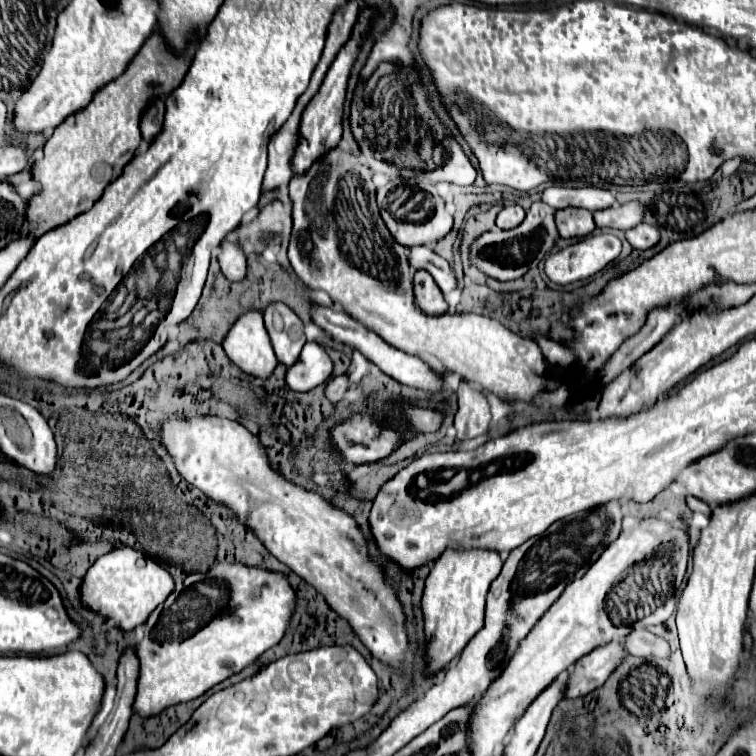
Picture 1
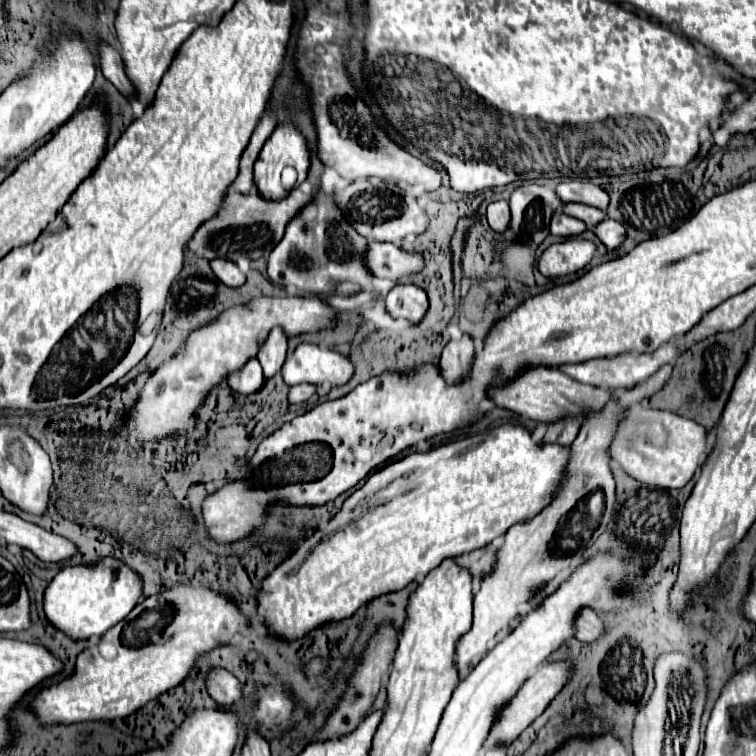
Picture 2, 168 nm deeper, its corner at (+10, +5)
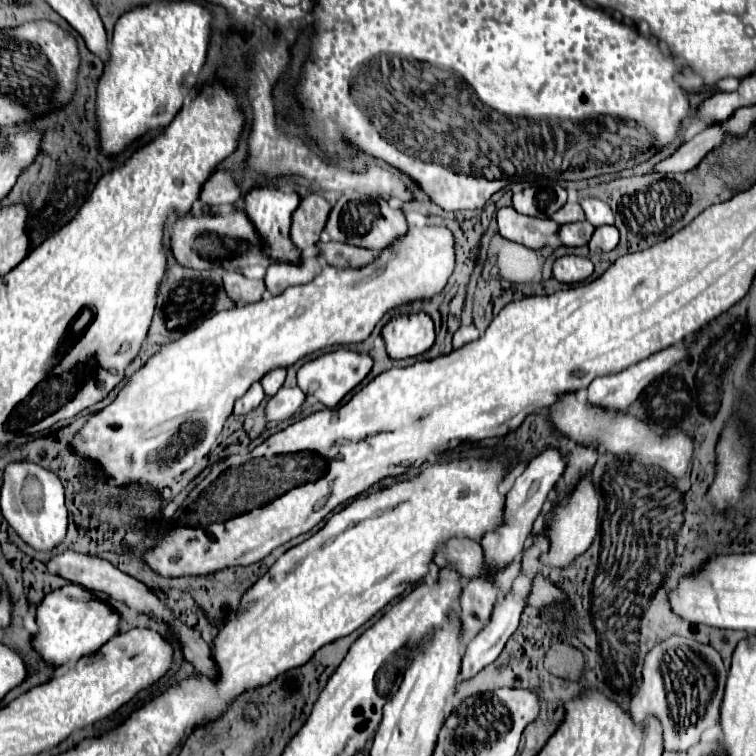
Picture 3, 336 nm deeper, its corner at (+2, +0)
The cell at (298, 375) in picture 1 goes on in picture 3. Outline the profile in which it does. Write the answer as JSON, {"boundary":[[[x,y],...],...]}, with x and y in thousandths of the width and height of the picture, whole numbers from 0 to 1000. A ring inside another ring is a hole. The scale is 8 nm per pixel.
{"boundary":[[[447,462],[423,470],[415,478],[407,478],[394,488],[394,512],[405,522],[415,522],[426,536],[431,538],[444,538],[450,528],[463,520],[492,488],[492,472],[487,467],[474,467],[463,462]]]}

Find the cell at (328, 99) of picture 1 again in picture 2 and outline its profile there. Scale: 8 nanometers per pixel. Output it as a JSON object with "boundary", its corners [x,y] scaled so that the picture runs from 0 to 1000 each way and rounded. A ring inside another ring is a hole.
{"boundary":[[[378,161],[378,164],[370,164],[362,177],[352,185],[339,217],[336,217],[336,238],[339,238],[339,246],[341,246],[341,254],[347,259],[354,259],[360,265],[365,262],[373,262],[381,257],[381,251],[373,246],[373,238],[370,238],[370,230],[378,220],[389,220],[394,225],[394,238],[392,238],[392,246],[399,243],[405,238],[405,230],[407,230],[407,222],[410,222],[410,196],[407,196],[407,185],[405,180],[397,175],[397,169],[389,164],[389,161]]]}

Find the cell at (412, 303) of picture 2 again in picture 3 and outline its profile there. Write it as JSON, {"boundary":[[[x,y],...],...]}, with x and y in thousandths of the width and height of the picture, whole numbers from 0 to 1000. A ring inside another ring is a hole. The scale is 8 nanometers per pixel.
{"boundary":[[[563,414],[521,419],[508,430],[505,448],[516,475],[553,472],[574,454],[574,427]]]}

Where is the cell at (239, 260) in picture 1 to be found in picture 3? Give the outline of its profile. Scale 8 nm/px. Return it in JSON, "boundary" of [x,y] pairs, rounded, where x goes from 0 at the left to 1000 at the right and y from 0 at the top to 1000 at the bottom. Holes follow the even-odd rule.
{"boundary":[[[299,361],[294,366],[296,372],[296,382],[299,390],[312,401],[339,401],[347,396],[349,388],[349,372],[339,372],[339,369],[325,369],[320,361]]]}

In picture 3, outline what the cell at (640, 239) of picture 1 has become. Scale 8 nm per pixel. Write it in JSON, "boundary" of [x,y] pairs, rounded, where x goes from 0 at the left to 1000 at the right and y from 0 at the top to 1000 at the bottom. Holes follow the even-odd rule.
{"boundary":[[[799,298],[799,300],[791,300],[783,311],[783,316],[778,319],[778,329],[783,335],[802,335],[802,332],[810,332],[820,319],[820,308],[812,298]]]}

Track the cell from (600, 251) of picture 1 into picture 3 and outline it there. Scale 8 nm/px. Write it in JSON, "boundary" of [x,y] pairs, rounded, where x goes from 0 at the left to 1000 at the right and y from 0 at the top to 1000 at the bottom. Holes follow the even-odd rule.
{"boundary":[[[749,337],[741,340],[733,348],[733,366],[741,374],[757,377],[757,374],[767,374],[772,369],[778,369],[786,358],[786,351],[780,343],[775,340],[765,340],[765,337]]]}

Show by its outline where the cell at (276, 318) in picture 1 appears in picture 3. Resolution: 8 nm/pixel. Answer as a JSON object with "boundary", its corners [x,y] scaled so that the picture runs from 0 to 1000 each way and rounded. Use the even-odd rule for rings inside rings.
{"boundary":[[[362,488],[362,491],[352,493],[344,501],[344,509],[347,509],[352,525],[360,525],[362,520],[368,520],[368,515],[376,509],[376,501],[378,501],[378,488]]]}

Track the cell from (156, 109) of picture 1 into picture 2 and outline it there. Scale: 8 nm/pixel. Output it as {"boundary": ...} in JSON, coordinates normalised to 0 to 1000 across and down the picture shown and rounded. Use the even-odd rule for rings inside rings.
{"boundary":[[[132,58],[132,93],[159,119],[161,127],[167,127],[169,132],[180,130],[180,114],[167,101],[161,74],[143,58]]]}

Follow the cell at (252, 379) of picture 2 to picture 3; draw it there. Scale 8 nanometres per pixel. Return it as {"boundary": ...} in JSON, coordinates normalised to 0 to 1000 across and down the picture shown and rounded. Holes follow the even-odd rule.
{"boundary":[[[344,507],[333,509],[333,512],[323,520],[323,525],[317,525],[317,528],[312,530],[312,536],[310,536],[310,549],[325,549],[325,546],[336,544],[336,541],[347,533],[347,528],[349,528],[349,517],[344,515]]]}

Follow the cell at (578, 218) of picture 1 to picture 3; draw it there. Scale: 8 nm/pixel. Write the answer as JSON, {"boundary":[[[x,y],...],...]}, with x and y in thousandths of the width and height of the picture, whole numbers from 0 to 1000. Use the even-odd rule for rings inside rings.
{"boundary":[[[762,292],[762,295],[743,298],[738,306],[738,313],[749,327],[770,327],[780,319],[783,308],[786,308],[786,300],[778,298],[778,292]]]}

